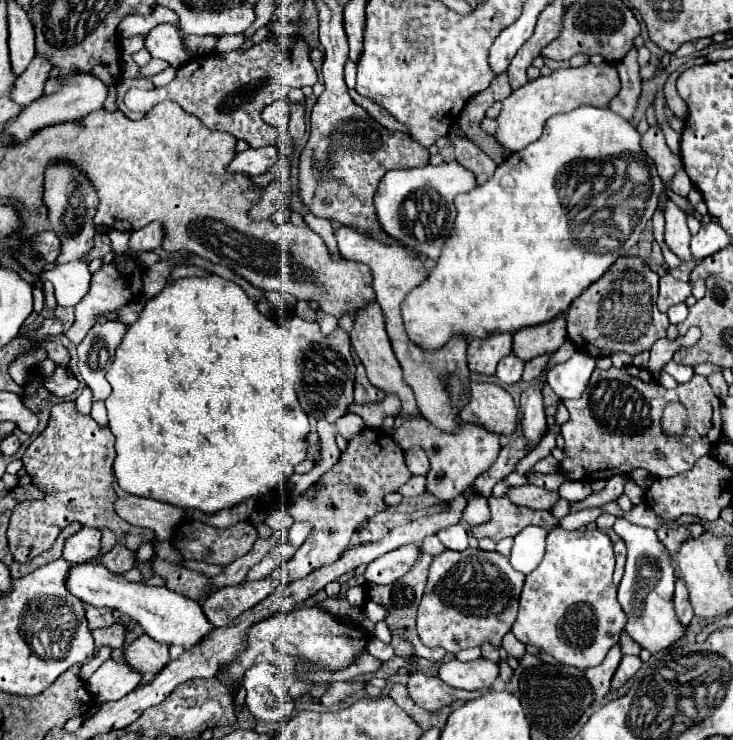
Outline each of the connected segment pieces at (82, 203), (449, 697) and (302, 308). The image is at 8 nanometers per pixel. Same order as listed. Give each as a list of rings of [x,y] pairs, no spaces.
[[[60,162],[60,164],[48,164],[46,176],[44,176],[44,202],[48,206],[48,220],[56,232],[56,236],[62,242],[62,254],[58,256],[56,264],[64,264],[70,260],[82,260],[84,254],[90,252],[94,246],[94,214],[98,208],[98,196],[92,188],[92,182],[80,168]]]
[[[412,672],[408,680],[408,694],[410,698],[428,712],[438,712],[450,706],[456,698],[456,690],[446,686],[436,676],[426,676],[422,672]]]
[[[300,301],[296,304],[296,314],[309,322],[315,322],[317,320],[316,311],[307,302]]]

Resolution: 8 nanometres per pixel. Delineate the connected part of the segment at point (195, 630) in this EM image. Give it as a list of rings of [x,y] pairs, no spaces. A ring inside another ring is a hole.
[[[100,562],[70,566],[66,588],[84,604],[90,604],[96,608],[106,606],[112,610],[120,610],[124,616],[138,622],[144,628],[144,632],[154,640],[166,642],[166,644],[180,644],[184,646],[184,650],[190,650],[192,646],[196,646],[212,630],[212,624],[206,620],[196,600],[190,600],[178,592],[172,592],[166,586],[146,586],[146,584],[128,582],[124,576],[108,572]]]

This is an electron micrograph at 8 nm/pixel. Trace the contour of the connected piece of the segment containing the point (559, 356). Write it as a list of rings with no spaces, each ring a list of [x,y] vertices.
[[[564,342],[564,344],[562,344],[562,346],[552,354],[552,360],[548,362],[548,368],[544,368],[544,372],[548,372],[550,368],[554,368],[554,366],[560,364],[560,362],[566,362],[574,352],[576,352],[576,348],[572,348],[570,342]]]

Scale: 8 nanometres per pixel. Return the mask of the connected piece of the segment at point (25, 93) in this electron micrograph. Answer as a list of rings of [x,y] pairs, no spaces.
[[[36,56],[32,60],[32,64],[16,80],[14,90],[12,90],[12,100],[20,106],[28,106],[32,100],[40,98],[50,70],[52,70],[52,64],[40,56]]]

